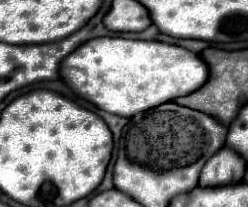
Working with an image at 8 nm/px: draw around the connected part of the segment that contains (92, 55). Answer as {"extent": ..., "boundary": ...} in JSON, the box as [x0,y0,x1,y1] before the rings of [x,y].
{"extent":[60,37,206,117],"boundary":[[[98,37],[82,43],[60,63],[60,77],[80,99],[102,111],[132,117],[198,89],[206,81],[206,63],[178,45]]]}

